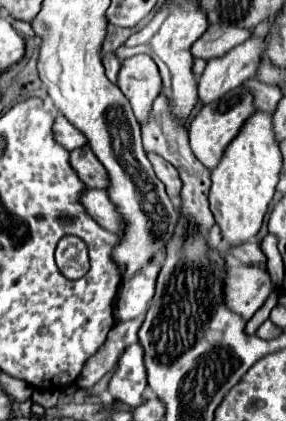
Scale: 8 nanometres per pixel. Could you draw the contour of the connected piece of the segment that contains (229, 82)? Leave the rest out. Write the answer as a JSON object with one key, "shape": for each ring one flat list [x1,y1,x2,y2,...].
{"shape":[[251,36,245,44,233,48,233,52,209,60,203,76,199,78,201,104,211,104,229,90,251,80,261,56,265,56,265,38]]}

